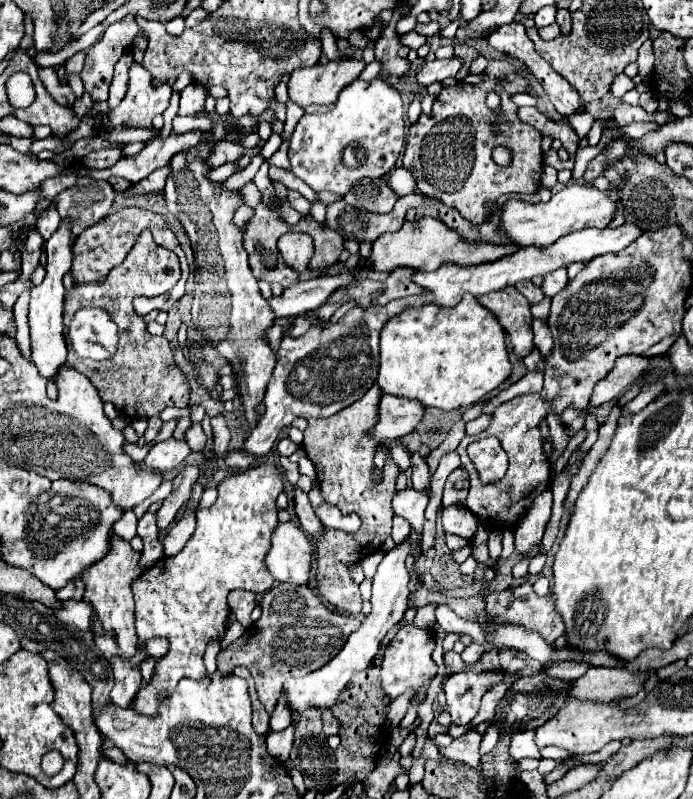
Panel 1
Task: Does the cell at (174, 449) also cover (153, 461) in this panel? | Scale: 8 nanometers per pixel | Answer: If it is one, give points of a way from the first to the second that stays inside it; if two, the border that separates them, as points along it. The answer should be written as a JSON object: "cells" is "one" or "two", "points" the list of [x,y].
{"cells":"one","points":[[162,460]]}

